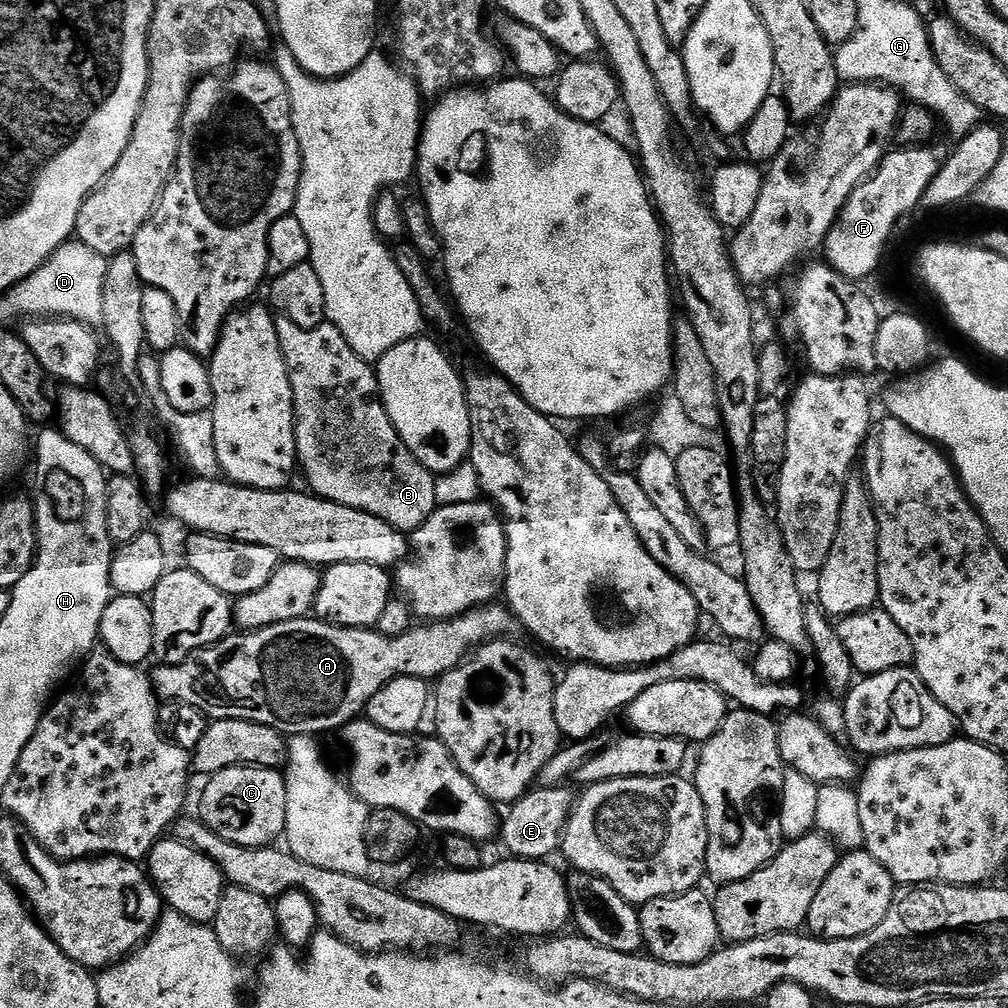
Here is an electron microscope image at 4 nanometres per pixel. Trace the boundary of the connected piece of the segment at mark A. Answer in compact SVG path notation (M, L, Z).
M500 602L471 608L453 620L421 623L401 636L383 636L370 628L343 628L315 618L287 620L253 632L229 634L208 648L191 652L182 662L156 666L150 672L152 689L161 701L186 702L186 706L194 706L209 721L258 722L284 733L288 738L298 735L316 738L320 736L319 732L343 729L345 724L357 719L367 709L370 698L374 698L374 694L378 694L378 690L394 678L409 676L435 681L443 672L460 664L473 648L497 636L507 637L515 628L518 628L518 621L511 608Z

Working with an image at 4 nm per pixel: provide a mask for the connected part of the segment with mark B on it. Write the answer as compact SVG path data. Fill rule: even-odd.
M280 314L276 316L276 329L286 358L286 370L290 374L290 386L294 390L296 458L299 471L308 479L307 487L324 500L374 514L399 532L415 532L438 507L437 477L422 466L406 442L400 440L398 430L384 409L376 368L354 352L342 330L333 324L325 322L313 328L303 328Z

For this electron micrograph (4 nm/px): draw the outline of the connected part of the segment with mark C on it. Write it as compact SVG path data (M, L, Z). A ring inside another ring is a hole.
M224 768L207 777L205 784L208 785L200 796L199 819L210 826L214 834L222 834L226 842L251 848L266 848L275 845L285 835L287 782L283 771L274 768Z

